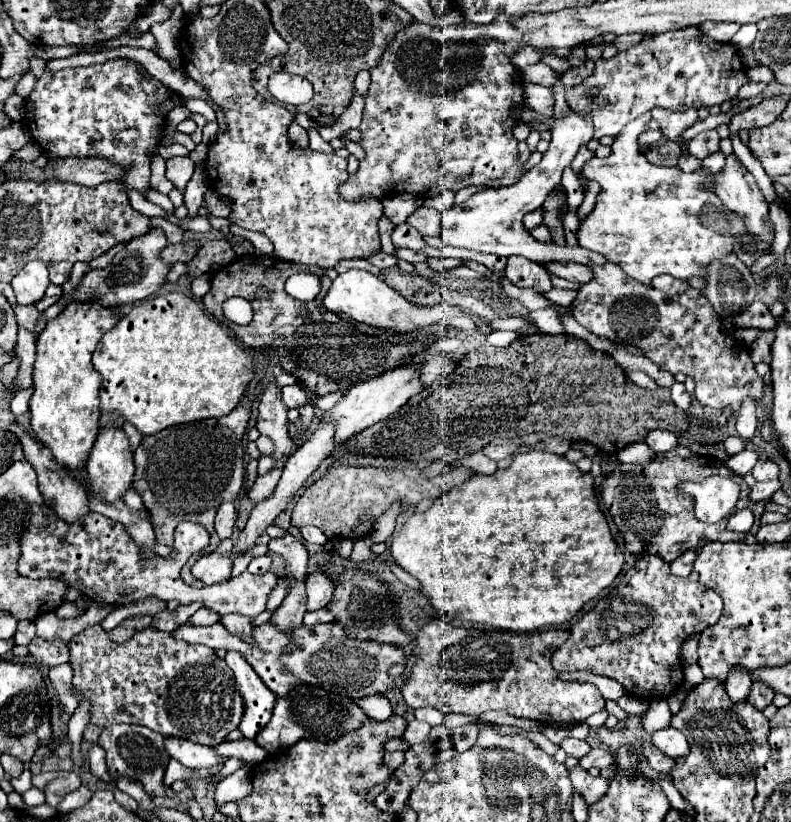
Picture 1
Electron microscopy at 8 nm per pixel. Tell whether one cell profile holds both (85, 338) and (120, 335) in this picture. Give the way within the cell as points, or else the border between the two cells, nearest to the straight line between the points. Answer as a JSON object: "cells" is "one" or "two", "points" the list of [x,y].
{"cells":"two","points":[[101,414],[99,410],[99,392],[102,378],[100,373],[94,369],[92,355],[102,335],[115,326],[121,317]]}

